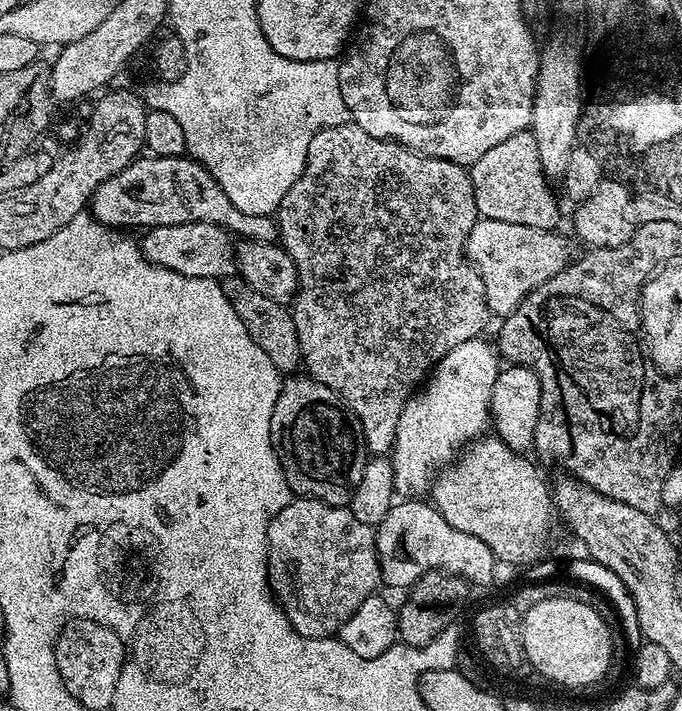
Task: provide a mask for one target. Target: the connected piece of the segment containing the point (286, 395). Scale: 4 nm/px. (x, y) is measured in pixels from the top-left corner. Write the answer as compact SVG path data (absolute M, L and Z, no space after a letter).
M289 375L280 385L278 402L274 402L274 414L270 414L270 434L280 464L284 467L286 482L297 497L321 500L327 504L351 505L352 491L358 482L362 482L362 470L369 462L370 453L364 442L360 419L347 406L342 406L335 392L313 376Z

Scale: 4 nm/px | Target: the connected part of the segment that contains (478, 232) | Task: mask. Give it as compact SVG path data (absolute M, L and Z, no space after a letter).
M477 219L476 229L468 237L466 255L473 266L480 271L480 277L486 290L488 311L493 317L509 316L523 300L538 286L542 286L554 274L558 274L573 259L574 251L564 236L551 228L535 228L534 226L518 226L514 222L498 222L497 220Z

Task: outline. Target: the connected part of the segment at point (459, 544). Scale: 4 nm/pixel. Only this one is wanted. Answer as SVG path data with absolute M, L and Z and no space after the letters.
M404 498L393 503L386 518L375 525L374 531L380 578L392 588L407 589L425 572L449 572L452 576L461 576L472 586L488 584L496 576L498 561L490 546L486 546L482 538L474 538L474 534L454 530L454 526L450 526L427 499Z

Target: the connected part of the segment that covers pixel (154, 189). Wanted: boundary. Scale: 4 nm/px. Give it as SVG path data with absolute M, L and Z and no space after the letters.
M140 156L125 170L99 186L92 195L90 212L108 227L141 228L184 225L186 222L214 222L237 237L267 244L279 239L275 217L242 214L229 202L225 192L205 165L188 156Z

